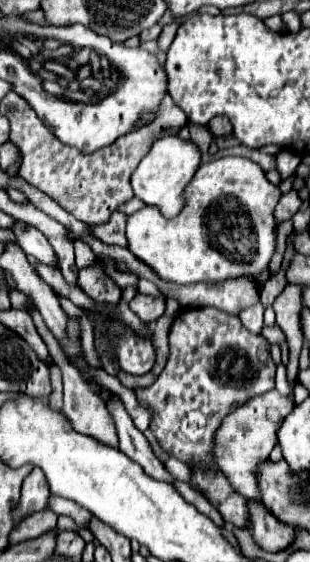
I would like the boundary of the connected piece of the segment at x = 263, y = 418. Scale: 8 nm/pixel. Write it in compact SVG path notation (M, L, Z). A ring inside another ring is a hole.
M270 390L262 396L252 398L250 402L246 402L238 410L230 412L222 420L220 428L216 430L218 438L214 438L214 446L212 446L214 462L222 470L222 474L228 478L228 482L234 486L234 490L240 492L242 496L246 496L248 500L260 502L256 468L258 468L260 462L268 460L272 448L278 442L276 440L276 430L282 424L282 420L292 412L292 408L294 408L292 398L280 396L276 390Z

